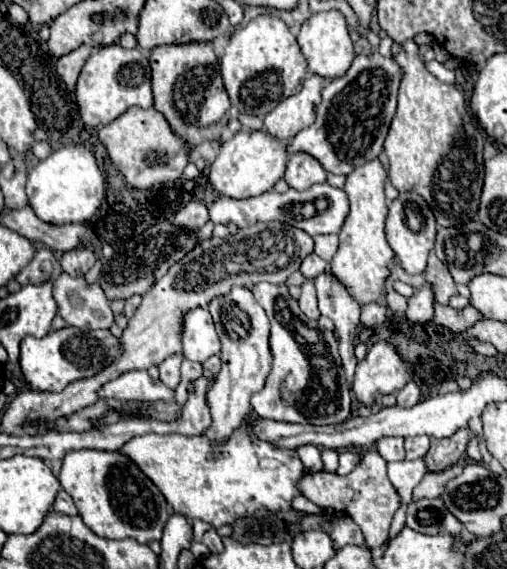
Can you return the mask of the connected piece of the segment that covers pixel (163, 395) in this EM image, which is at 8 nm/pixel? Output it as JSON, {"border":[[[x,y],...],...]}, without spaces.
{"border":[[[128,371],[108,381],[100,391],[100,397],[114,397],[122,401],[170,401],[174,391],[164,383],[150,379],[146,371]]]}

